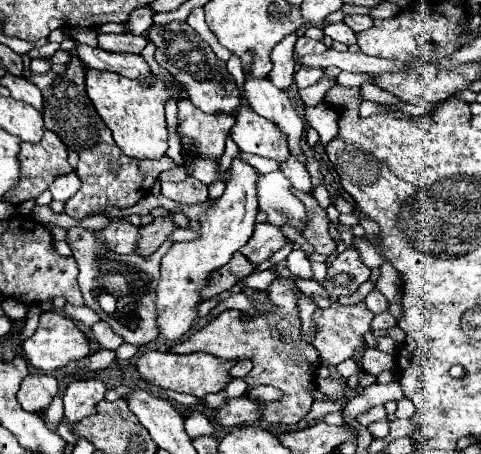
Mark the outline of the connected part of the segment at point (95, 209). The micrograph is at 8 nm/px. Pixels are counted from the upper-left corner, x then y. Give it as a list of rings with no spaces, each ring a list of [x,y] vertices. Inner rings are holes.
[[[76,56],[72,58],[72,62],[68,62],[66,74],[32,74],[28,80],[42,90],[46,128],[58,132],[62,142],[68,144],[70,150],[76,150],[80,154],[76,174],[82,180],[82,186],[70,200],[64,202],[64,212],[68,216],[82,220],[86,216],[100,214],[104,206],[128,208],[150,194],[150,188],[160,176],[160,172],[174,168],[174,162],[168,156],[162,156],[160,160],[138,160],[122,154],[122,150],[114,144],[110,128],[102,122],[86,94],[84,68]]]

